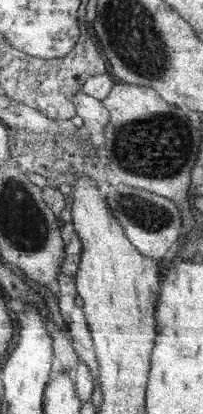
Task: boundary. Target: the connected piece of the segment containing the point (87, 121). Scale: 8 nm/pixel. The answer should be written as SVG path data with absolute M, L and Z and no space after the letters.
M78 92L74 98L77 115L83 120L83 128L91 135L105 134L105 127L112 121L108 108L102 100L89 96L86 92Z

